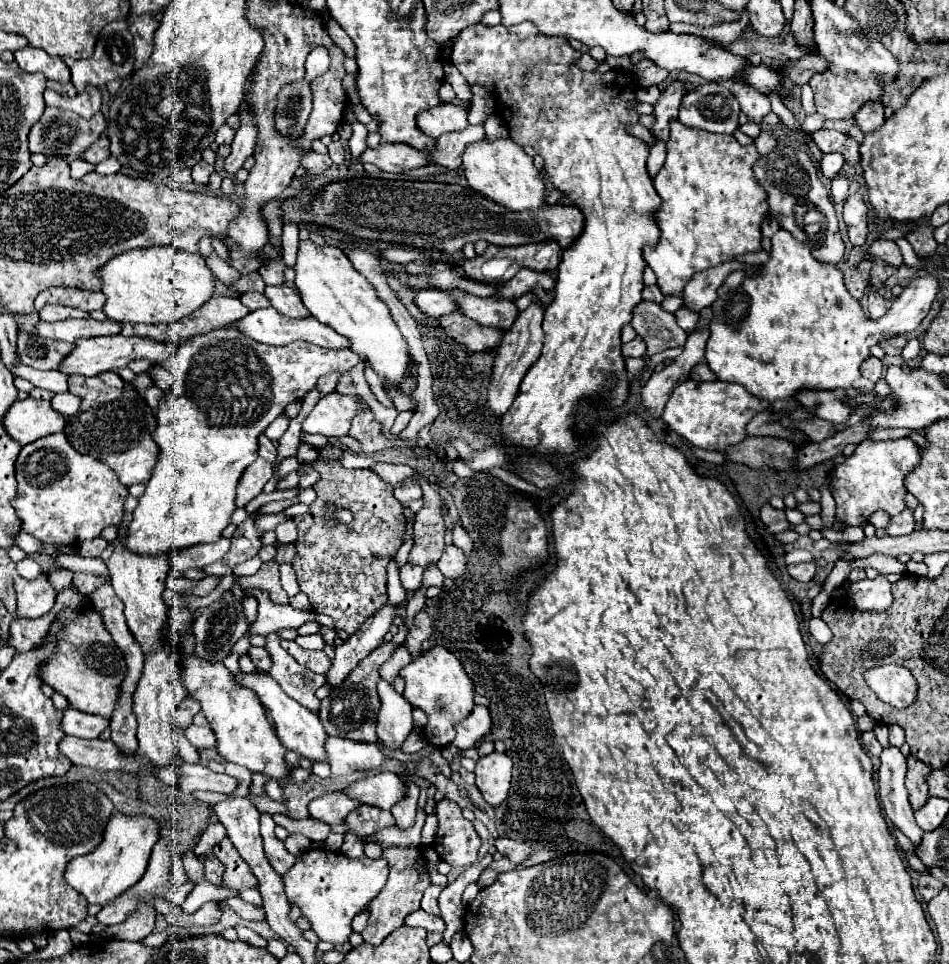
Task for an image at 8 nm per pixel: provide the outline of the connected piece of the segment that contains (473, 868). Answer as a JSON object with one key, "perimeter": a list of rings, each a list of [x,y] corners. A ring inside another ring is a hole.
{"perimeter":[[[474,863],[470,865],[456,881],[448,883],[446,889],[440,893],[438,897],[438,907],[440,907],[440,917],[446,921],[446,933],[444,933],[444,941],[448,943],[450,937],[462,929],[462,915],[464,915],[464,905],[462,905],[462,893],[466,889],[468,883],[478,881],[480,873],[484,871],[488,863]]]}

